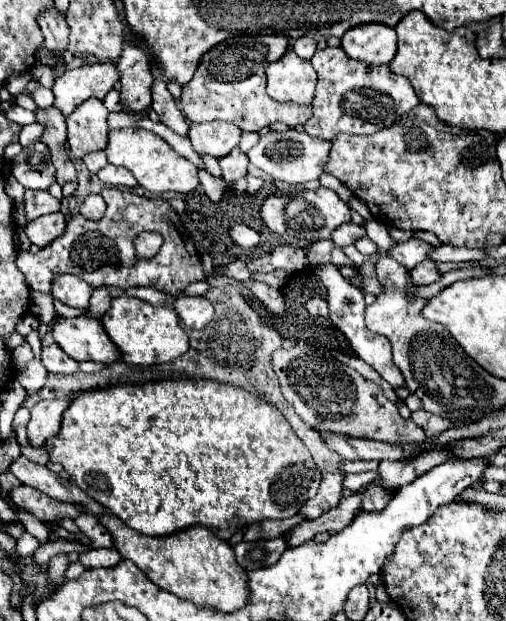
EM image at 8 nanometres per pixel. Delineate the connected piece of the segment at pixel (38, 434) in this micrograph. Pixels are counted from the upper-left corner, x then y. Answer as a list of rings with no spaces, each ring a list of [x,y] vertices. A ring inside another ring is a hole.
[[[75,395],[59,399],[43,399],[31,409],[31,421],[27,423],[27,435],[31,445],[43,445],[51,435],[57,435],[61,429],[63,413],[71,405]]]

